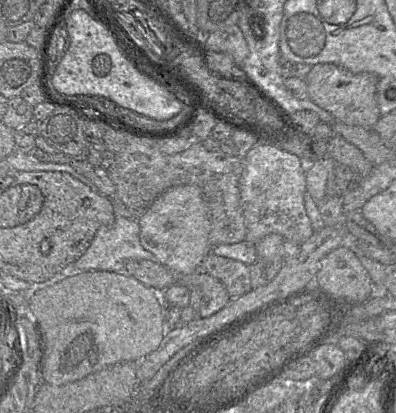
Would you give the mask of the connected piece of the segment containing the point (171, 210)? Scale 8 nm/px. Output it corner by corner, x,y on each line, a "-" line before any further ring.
179,185
169,188
157,197
143,213
137,214
137,220
142,246
155,256
158,263
170,269
183,274
191,274
199,268
203,259
211,252
209,243
211,222
203,193
198,186

